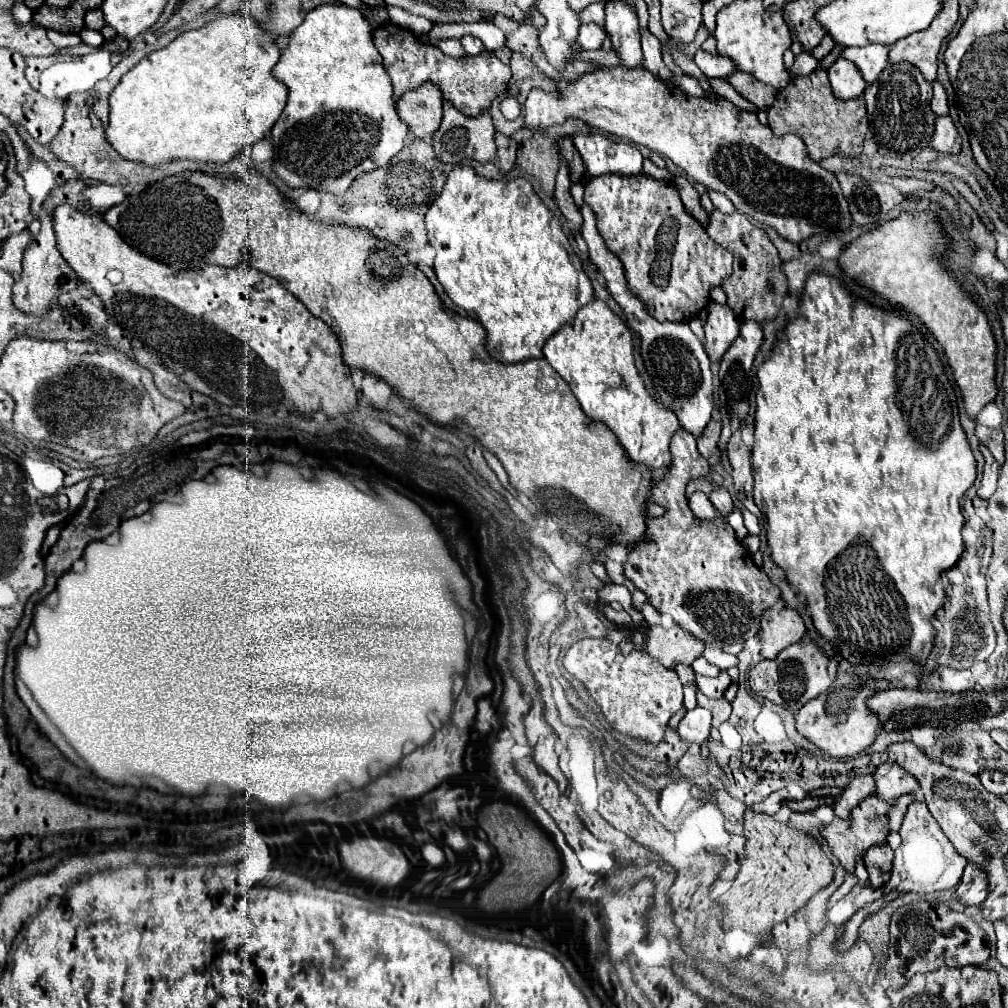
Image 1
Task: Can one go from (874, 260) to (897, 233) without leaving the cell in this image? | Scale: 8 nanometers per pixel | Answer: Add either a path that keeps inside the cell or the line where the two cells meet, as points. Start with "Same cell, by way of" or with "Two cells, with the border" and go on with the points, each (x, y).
Same cell, by way of (888, 250)

